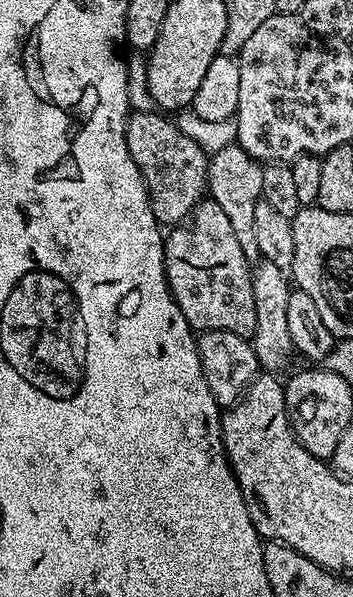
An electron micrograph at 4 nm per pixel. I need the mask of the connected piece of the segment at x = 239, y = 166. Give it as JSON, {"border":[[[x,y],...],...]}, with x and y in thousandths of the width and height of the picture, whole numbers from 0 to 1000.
{"border":[[[680,241],[643,243],[637,250],[592,261],[589,327],[629,348],[632,358],[643,358],[666,385],[666,400],[677,404],[677,412],[688,412],[688,425],[700,425],[708,439],[725,437],[734,429],[722,405],[722,345],[745,332],[742,318],[742,270],[711,265],[711,258],[688,253]]]}

